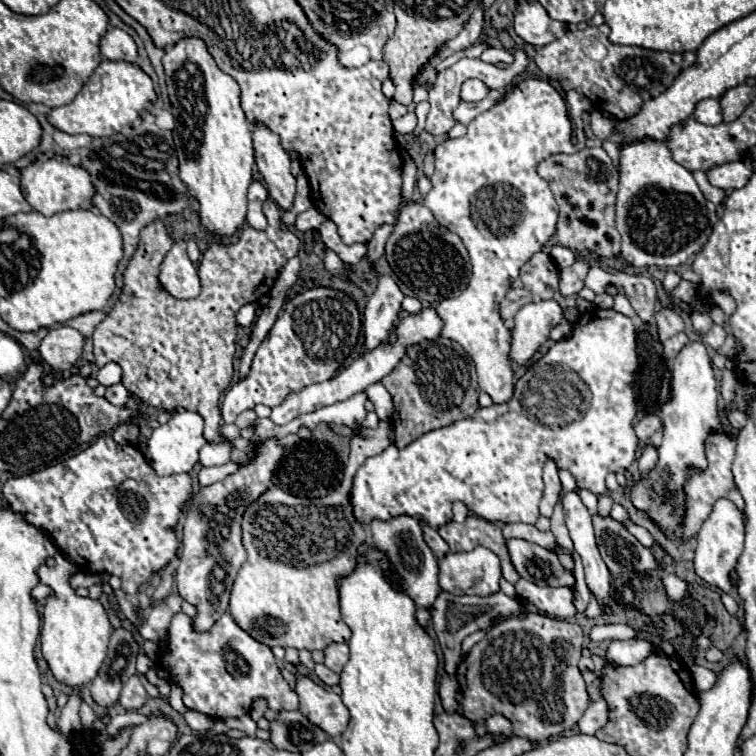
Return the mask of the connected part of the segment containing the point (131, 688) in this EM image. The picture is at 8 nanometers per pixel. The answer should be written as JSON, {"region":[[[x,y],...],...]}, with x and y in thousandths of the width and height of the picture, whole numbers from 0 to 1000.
{"region":[[[176,893],[165,906],[163,906],[163,917],[160,917],[160,933],[168,938],[168,940],[179,940],[179,938],[187,938],[194,927],[194,914],[192,909],[187,906],[184,896]]]}

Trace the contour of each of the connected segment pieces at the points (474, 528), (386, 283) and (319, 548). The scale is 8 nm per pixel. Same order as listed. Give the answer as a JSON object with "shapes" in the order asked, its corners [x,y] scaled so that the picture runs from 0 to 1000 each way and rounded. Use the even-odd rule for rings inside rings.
{"shapes":[[[[620,681],[618,692],[591,692],[581,700],[581,708],[591,716],[597,729],[623,729],[639,721],[655,734],[671,737],[671,716],[663,708],[663,697],[628,681]]],[[[501,364],[501,380],[488,393],[480,414],[480,440],[483,440],[483,464],[496,462],[507,448],[512,448],[515,435],[528,422],[528,409],[533,398],[528,377],[515,364]]],[[[504,557],[499,567],[472,567],[464,578],[464,604],[459,615],[459,639],[451,639],[433,657],[422,657],[417,663],[390,657],[385,652],[372,649],[369,644],[358,644],[343,663],[327,671],[321,684],[321,721],[327,726],[327,742],[316,753],[308,782],[303,808],[313,827],[324,832],[340,848],[348,848],[356,856],[390,856],[390,858],[430,858],[438,851],[459,851],[464,843],[464,832],[451,819],[448,800],[448,766],[462,761],[472,750],[472,726],[485,718],[483,694],[475,692],[467,681],[464,671],[464,642],[472,620],[488,602],[499,602],[520,586],[520,567],[515,560]]]]}

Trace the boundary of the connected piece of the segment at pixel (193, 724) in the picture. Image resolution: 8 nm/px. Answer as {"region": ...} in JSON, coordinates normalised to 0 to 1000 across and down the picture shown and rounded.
{"region":[[[247,940],[245,943],[245,954],[261,970],[276,970],[279,967],[279,956],[282,956],[282,951],[276,951],[274,946],[269,946],[263,940]]]}

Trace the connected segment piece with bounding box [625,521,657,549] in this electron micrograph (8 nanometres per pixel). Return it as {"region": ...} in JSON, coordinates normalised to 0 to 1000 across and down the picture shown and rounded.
{"region":[[[827,692],[827,697],[853,721],[853,724],[858,724],[858,726],[866,726],[869,724],[869,716],[864,713],[864,708],[856,702],[856,700],[851,700],[851,697],[845,697],[845,694],[840,694],[840,692]]]}

